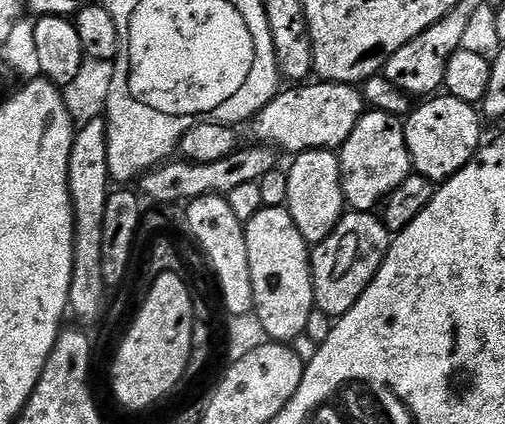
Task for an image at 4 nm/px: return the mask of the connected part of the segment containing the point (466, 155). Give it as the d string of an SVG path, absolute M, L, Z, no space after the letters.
M435 95L424 100L420 107L412 108L405 121L407 146L414 172L420 173L430 181L442 183L479 152L479 121L481 113L474 104L463 102L450 95Z

